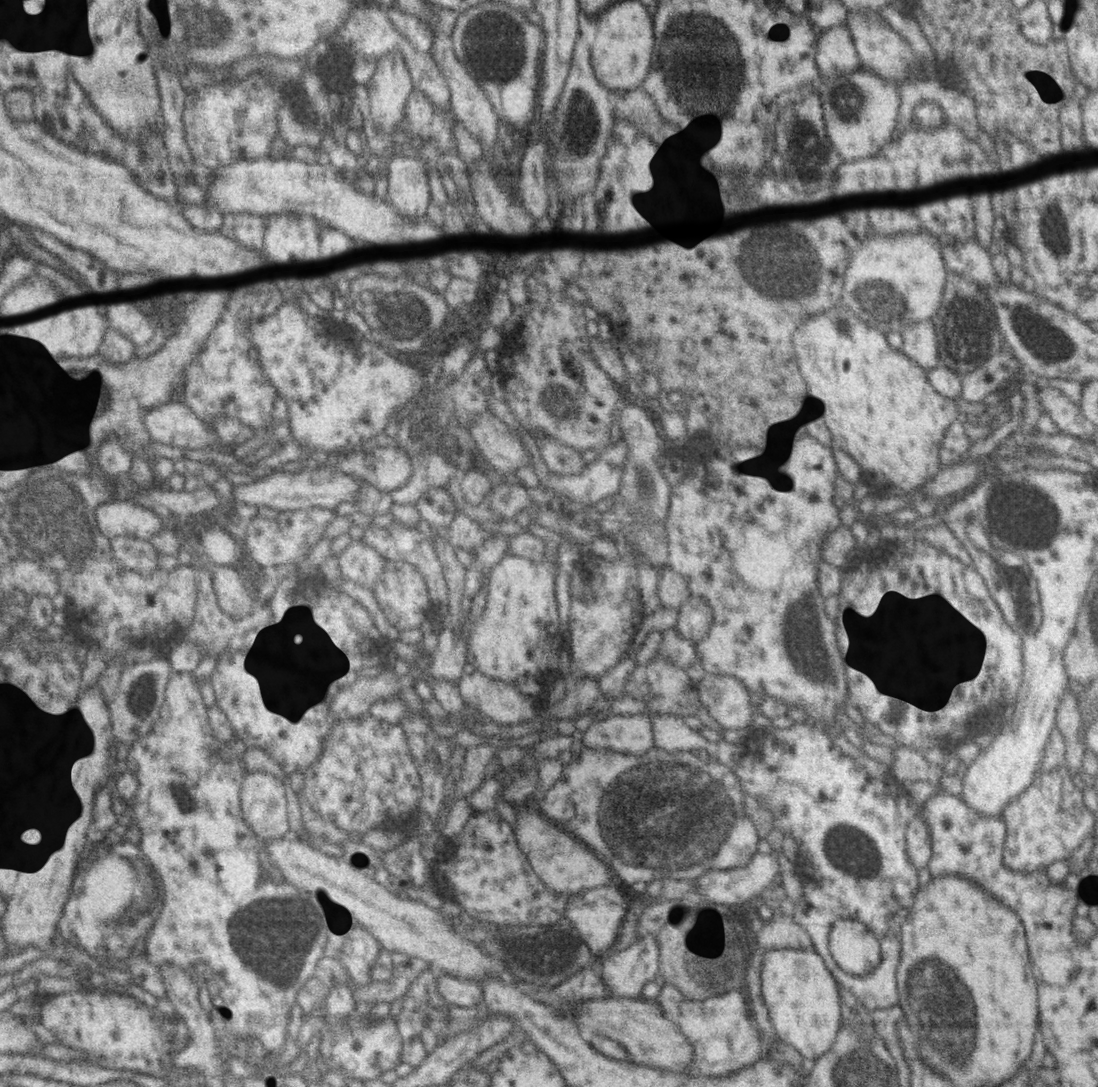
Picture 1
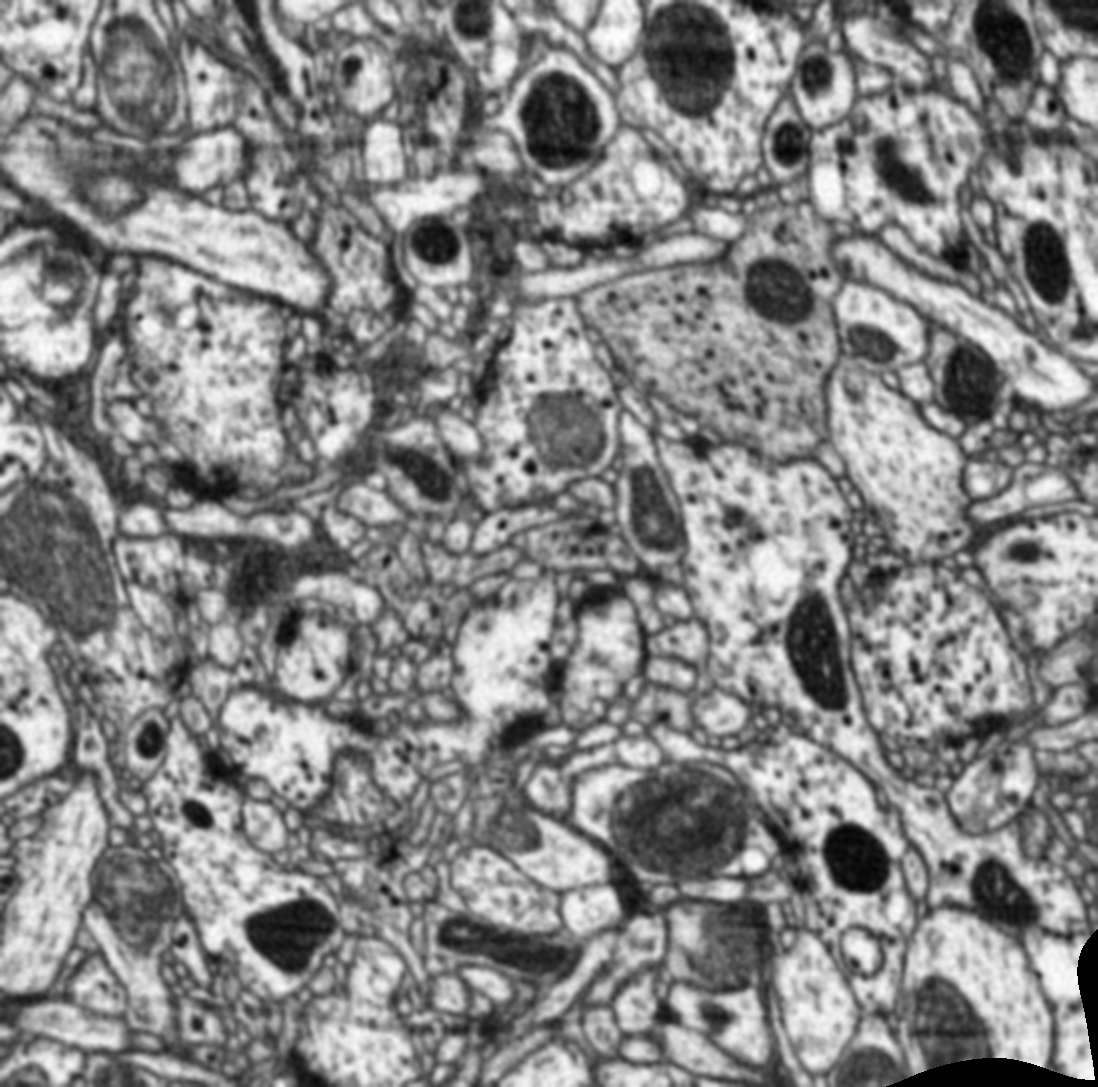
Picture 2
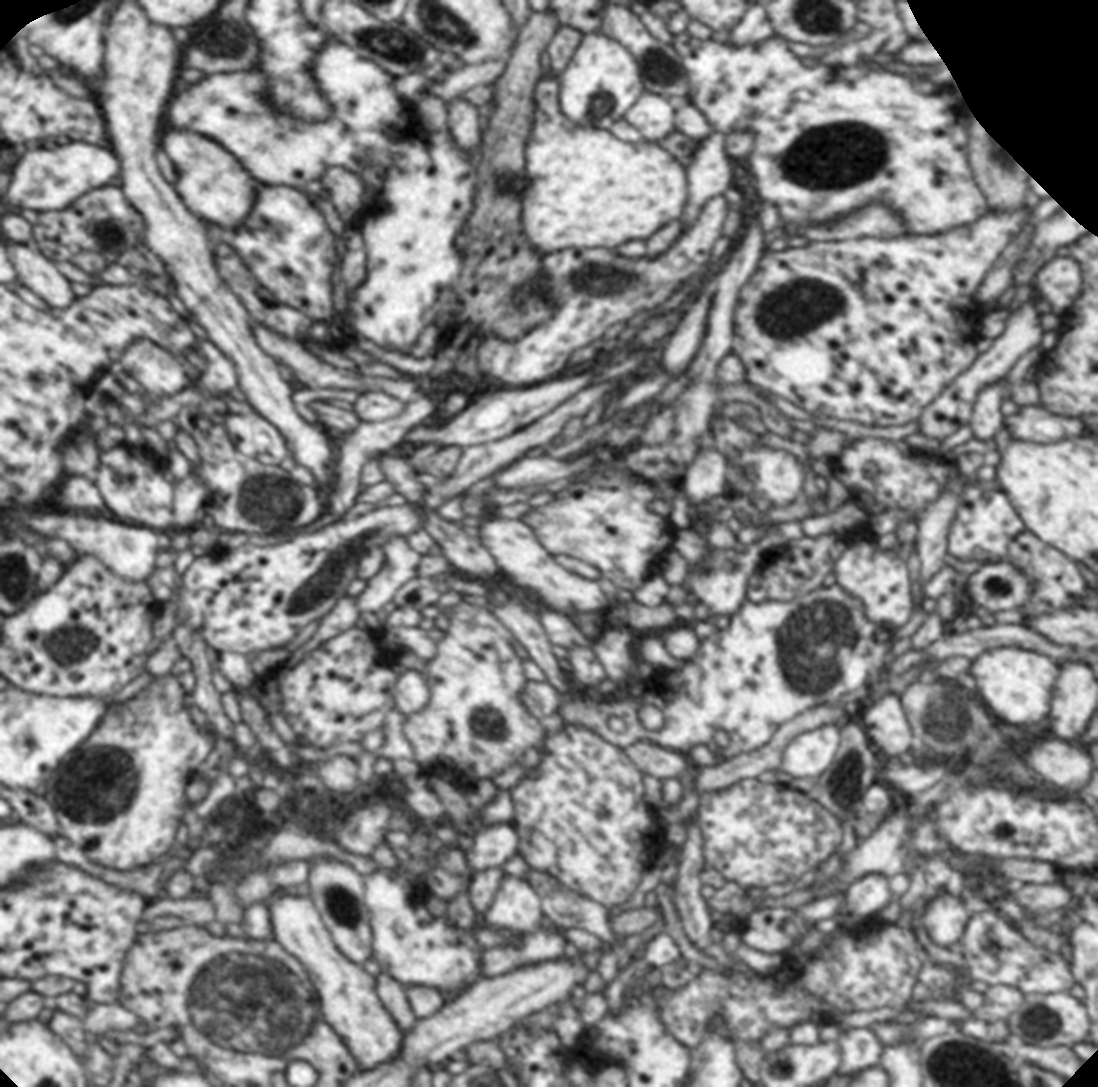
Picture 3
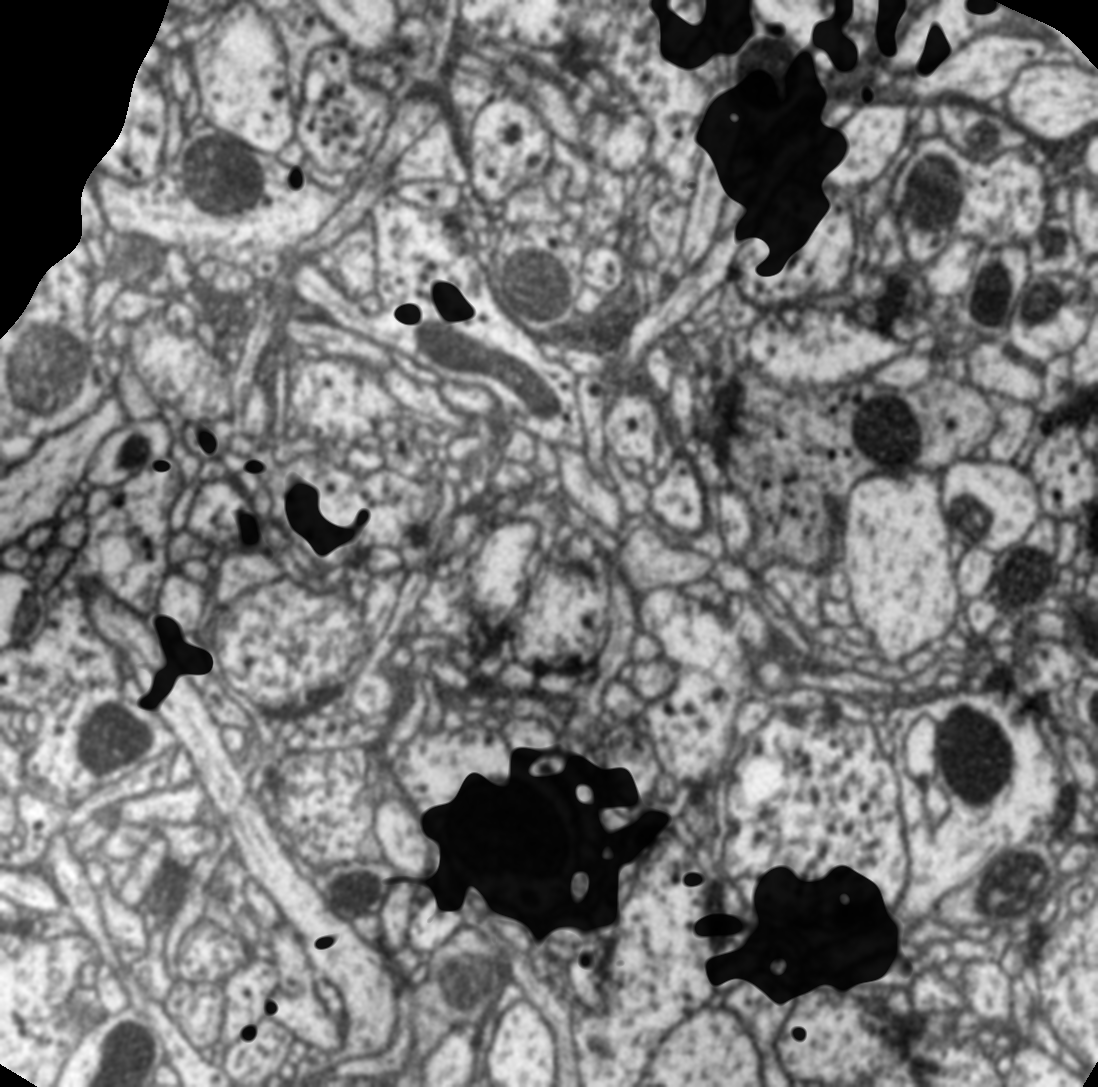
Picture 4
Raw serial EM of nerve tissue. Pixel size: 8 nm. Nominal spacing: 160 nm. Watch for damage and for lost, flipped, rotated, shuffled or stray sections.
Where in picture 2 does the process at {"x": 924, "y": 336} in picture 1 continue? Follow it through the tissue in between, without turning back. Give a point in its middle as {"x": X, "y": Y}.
{"x": 917, "y": 383}

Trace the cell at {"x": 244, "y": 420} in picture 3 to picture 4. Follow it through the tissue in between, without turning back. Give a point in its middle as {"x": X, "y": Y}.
{"x": 604, "y": 270}

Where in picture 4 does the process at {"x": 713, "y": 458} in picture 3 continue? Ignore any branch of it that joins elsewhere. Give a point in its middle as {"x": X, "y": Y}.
{"x": 623, "y": 703}

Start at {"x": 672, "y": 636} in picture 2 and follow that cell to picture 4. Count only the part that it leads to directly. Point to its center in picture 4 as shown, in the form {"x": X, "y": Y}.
{"x": 652, "y": 679}

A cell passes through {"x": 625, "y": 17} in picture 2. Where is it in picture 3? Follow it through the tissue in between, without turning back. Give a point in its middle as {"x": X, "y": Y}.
{"x": 217, "y": 189}

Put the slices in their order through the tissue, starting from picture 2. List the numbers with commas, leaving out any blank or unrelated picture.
2, 1, 4, 3

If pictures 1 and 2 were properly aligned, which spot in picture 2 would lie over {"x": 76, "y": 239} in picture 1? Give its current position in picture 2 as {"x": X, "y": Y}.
{"x": 79, "y": 206}

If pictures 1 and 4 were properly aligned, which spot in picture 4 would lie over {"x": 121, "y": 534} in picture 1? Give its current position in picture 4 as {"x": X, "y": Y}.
{"x": 185, "y": 321}

